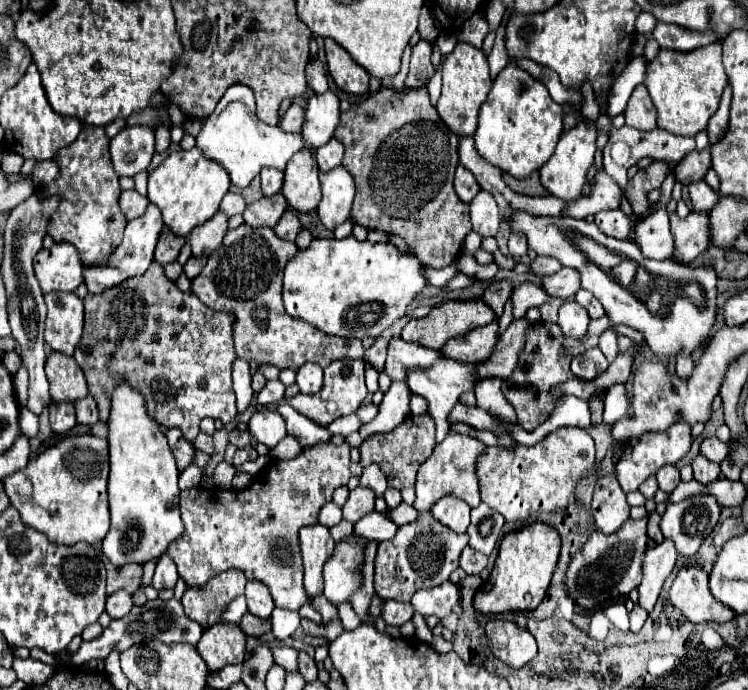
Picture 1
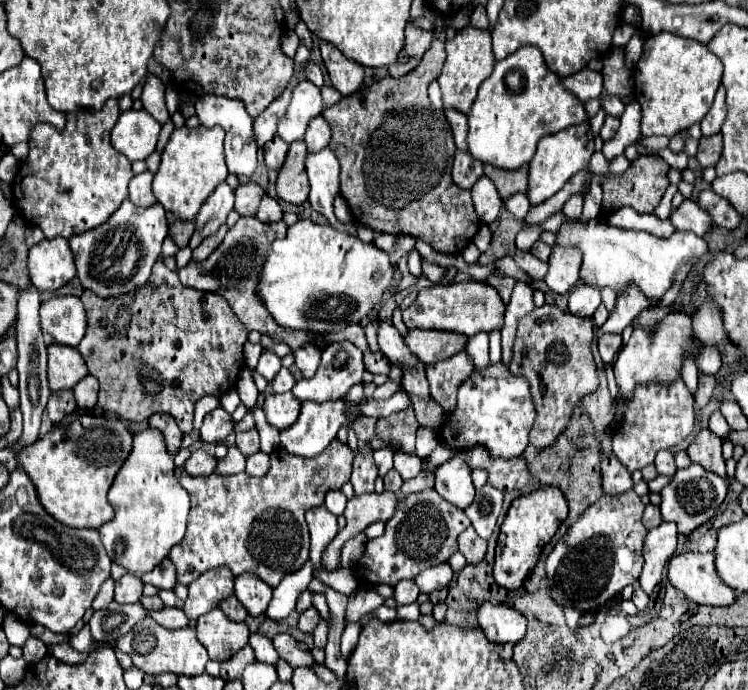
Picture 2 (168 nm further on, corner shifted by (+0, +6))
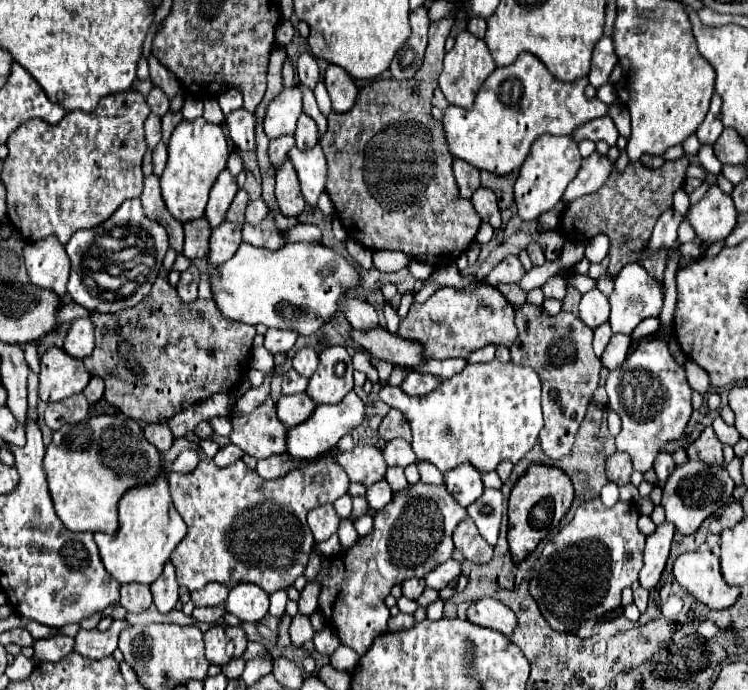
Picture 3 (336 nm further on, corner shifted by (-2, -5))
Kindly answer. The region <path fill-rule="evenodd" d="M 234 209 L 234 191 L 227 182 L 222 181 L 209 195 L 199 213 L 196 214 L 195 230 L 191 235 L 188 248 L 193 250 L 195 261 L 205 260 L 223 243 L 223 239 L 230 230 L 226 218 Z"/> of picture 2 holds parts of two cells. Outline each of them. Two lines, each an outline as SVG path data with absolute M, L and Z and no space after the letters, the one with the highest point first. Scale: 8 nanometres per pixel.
M222 181L215 188L215 191L205 199L199 213L196 214L196 218L194 218L195 230L194 234L191 235L188 248L195 250L207 237L218 232L219 227L221 227L221 224L226 223L227 215L233 209L234 191L227 182Z
M227 223L221 224L219 227L218 232L212 234L210 237L207 237L205 241L198 247L193 250L193 259L195 261L203 261L205 260L211 253L219 247L220 244L223 243L223 239L227 232L229 231L229 227L227 227Z

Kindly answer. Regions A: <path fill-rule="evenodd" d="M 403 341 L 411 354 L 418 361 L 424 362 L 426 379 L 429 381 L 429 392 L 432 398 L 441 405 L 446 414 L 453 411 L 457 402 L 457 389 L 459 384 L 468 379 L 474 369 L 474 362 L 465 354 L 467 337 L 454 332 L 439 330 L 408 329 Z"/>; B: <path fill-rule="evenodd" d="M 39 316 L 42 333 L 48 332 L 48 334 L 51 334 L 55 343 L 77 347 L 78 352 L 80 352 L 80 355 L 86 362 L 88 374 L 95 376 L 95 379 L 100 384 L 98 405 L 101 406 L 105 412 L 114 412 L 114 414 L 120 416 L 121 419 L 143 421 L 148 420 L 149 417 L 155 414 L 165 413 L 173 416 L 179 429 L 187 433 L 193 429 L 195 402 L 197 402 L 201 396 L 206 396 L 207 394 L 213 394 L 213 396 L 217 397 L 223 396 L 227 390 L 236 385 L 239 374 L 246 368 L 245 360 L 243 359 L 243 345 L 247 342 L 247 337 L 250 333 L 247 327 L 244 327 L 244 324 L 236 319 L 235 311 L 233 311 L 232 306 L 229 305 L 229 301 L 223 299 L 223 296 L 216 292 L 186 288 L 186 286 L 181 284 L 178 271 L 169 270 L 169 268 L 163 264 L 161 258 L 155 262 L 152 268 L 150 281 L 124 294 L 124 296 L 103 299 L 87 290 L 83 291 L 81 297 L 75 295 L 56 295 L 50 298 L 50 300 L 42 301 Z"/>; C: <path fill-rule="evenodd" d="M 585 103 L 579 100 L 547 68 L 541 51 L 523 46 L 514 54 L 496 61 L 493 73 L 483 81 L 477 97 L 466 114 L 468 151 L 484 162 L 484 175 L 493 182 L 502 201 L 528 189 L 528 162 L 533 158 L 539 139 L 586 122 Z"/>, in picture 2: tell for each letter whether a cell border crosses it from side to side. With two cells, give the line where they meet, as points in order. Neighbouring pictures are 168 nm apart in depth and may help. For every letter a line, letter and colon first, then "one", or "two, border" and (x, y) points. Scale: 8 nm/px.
A: two, border (463, 351), (458, 351), (446, 359), (426, 365)
B: two, border (80, 297), (87, 323), (85, 333), (76, 346)
C: two, border (484, 164), (490, 163), (505, 169), (514, 169), (523, 164), (527, 165)

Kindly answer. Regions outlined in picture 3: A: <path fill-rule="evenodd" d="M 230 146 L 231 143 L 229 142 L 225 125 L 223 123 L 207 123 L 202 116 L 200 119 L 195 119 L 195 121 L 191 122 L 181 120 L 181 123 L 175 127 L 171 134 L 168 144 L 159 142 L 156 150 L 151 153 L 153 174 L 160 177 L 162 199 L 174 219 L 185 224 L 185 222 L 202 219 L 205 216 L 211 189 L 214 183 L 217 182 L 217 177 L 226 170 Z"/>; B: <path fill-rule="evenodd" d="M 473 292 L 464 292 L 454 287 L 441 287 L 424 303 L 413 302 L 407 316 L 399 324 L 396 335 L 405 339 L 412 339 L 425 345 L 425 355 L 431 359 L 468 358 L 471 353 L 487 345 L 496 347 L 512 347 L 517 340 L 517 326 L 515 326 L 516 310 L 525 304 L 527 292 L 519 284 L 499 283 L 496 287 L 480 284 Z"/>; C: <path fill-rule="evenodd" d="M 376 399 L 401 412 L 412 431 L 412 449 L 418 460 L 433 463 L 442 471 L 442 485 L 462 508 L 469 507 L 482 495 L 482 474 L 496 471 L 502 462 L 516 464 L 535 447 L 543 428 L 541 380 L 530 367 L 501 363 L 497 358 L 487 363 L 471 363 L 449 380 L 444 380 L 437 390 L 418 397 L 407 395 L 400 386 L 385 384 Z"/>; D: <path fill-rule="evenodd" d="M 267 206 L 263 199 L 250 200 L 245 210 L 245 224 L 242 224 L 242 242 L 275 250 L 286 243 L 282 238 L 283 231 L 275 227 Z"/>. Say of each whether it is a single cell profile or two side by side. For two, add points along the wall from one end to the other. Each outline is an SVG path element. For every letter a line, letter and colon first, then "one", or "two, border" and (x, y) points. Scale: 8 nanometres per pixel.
A: two, border (167, 144), (167, 158), (160, 178)
B: two, border (496, 287), (505, 298), (516, 309)
C: two, border (442, 472), (461, 463), (468, 462), (482, 473)
D: two, border (270, 213), (265, 220), (258, 224), (253, 225), (245, 222)

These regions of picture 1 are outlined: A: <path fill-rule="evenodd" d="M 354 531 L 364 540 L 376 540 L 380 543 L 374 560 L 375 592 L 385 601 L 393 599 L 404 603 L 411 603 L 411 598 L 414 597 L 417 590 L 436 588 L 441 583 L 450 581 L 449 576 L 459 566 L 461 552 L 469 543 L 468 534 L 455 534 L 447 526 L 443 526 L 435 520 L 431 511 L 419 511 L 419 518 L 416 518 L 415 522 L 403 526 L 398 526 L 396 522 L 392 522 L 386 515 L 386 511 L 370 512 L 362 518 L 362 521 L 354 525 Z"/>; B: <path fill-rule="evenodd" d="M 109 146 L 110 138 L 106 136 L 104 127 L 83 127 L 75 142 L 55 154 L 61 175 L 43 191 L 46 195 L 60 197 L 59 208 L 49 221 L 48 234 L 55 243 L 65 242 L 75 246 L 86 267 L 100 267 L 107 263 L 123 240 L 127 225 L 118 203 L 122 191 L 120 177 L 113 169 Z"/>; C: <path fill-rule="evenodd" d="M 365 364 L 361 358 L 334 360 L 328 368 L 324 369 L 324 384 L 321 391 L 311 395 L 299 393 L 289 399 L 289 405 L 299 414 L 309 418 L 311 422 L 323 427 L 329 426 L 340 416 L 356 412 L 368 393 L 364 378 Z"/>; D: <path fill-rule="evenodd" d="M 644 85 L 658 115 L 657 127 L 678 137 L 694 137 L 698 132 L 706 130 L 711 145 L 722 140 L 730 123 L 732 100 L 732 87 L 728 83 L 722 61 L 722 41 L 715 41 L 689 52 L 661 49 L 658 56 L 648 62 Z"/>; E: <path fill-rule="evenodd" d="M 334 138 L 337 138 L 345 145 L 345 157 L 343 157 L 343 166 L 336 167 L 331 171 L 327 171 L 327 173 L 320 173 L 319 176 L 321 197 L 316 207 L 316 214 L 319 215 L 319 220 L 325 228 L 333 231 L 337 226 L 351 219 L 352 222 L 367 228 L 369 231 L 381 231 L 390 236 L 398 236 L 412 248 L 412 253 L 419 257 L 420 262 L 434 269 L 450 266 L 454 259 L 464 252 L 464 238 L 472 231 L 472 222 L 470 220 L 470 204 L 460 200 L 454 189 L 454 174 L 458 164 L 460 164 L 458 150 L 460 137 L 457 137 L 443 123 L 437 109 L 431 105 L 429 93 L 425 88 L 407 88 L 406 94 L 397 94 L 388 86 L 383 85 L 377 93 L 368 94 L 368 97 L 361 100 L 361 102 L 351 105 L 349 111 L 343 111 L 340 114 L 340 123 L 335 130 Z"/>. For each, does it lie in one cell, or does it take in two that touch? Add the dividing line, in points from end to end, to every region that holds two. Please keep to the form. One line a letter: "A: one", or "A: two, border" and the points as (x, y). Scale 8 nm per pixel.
A: two, border (398, 526), (391, 538), (379, 542)
B: one
C: one
D: two, border (728, 83), (723, 88), (717, 109), (706, 123), (706, 129)
E: two, border (343, 165), (353, 179), (355, 187), (350, 218)

